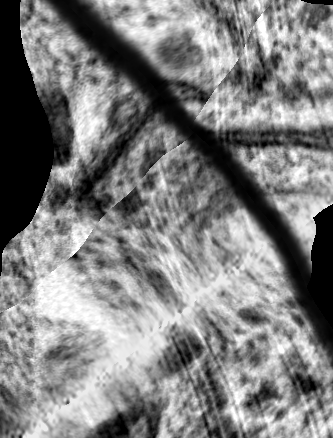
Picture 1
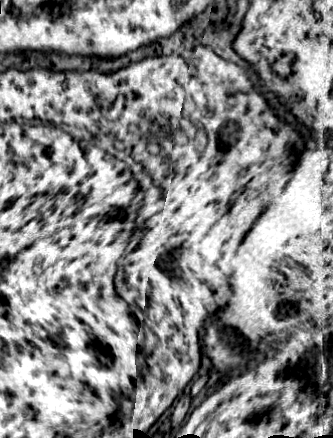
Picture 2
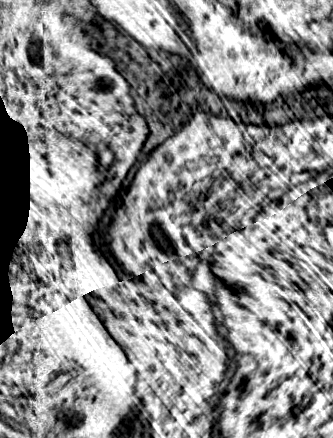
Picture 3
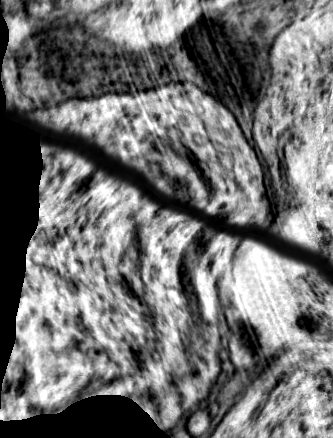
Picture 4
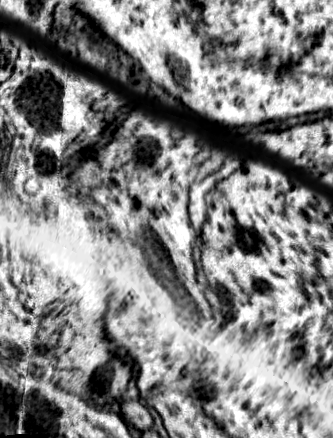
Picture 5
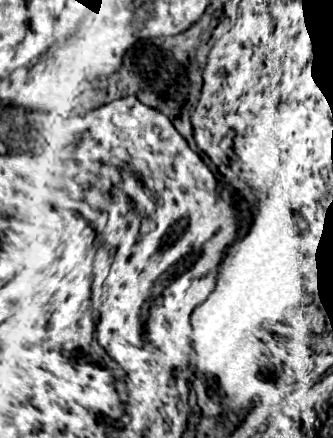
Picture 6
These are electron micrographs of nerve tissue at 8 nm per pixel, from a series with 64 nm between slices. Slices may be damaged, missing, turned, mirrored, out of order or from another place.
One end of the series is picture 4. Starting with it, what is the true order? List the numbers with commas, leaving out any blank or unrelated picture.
4, 6, 3, 2, 1, 5

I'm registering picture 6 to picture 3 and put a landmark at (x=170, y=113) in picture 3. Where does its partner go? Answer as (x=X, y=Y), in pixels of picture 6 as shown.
(x=166, y=98)

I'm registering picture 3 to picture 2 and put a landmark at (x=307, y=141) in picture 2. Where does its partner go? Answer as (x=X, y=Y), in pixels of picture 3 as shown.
(x=86, y=241)

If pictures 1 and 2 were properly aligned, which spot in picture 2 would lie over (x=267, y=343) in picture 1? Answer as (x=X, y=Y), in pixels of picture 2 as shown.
(x=81, y=293)

